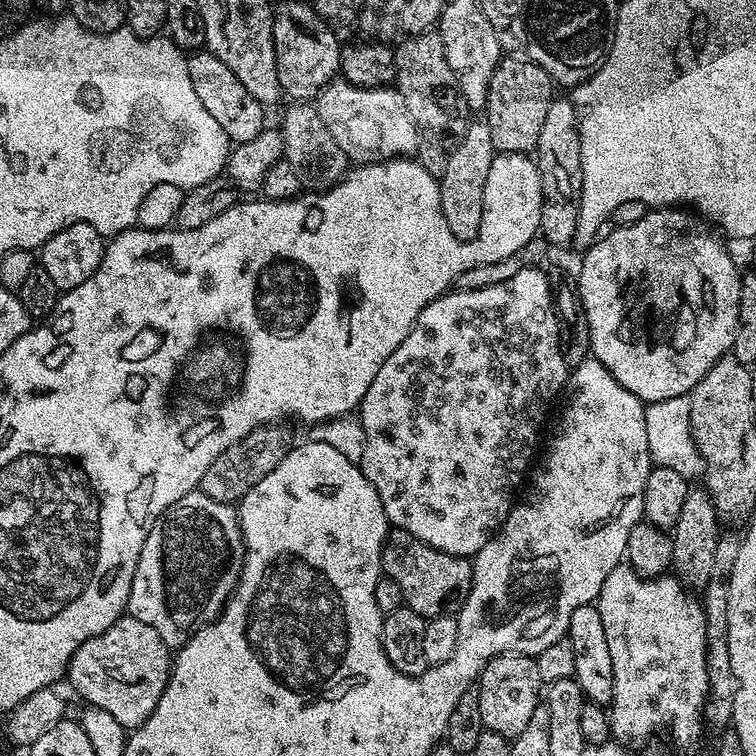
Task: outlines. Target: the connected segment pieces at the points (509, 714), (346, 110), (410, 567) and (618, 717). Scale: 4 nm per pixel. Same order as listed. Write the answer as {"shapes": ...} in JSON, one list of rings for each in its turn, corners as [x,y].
{"shapes":[[[[509,654],[496,656],[482,670],[478,681],[482,722],[487,731],[515,738],[530,722],[534,710],[542,702],[542,685],[538,666],[530,656]]],[[[337,78],[316,96],[314,107],[326,130],[330,130],[330,138],[334,138],[353,165],[408,158],[420,144],[421,129],[417,128],[414,118],[410,118],[406,98],[402,98],[400,89],[395,86],[363,88]]],[[[392,528],[384,539],[383,575],[402,586],[406,607],[425,618],[452,614],[459,609],[470,594],[472,565],[469,557],[446,554],[401,528]]],[[[622,562],[602,582],[600,595],[594,603],[602,614],[606,629],[606,643],[610,649],[610,662],[614,662],[610,719],[612,734],[625,746],[643,745],[651,741],[655,732],[668,732],[680,748],[688,748],[706,732],[704,705],[708,702],[708,671],[706,670],[706,614],[704,605],[696,600],[675,575],[640,576],[627,562]]]]}

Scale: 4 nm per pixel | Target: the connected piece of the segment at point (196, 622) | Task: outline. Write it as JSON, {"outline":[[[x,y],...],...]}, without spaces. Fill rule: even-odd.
{"outline":[[[197,490],[186,494],[178,502],[174,502],[162,515],[154,522],[154,526],[146,534],[146,542],[142,542],[142,554],[138,554],[138,566],[134,566],[134,582],[130,586],[130,598],[126,609],[127,615],[138,618],[138,622],[146,622],[146,626],[154,626],[162,638],[162,642],[167,644],[169,649],[178,650],[181,646],[199,630],[203,624],[210,624],[221,612],[224,611],[224,603],[227,602],[232,591],[236,588],[236,583],[240,581],[240,565],[242,563],[242,537],[240,535],[240,525],[238,523],[238,512],[231,503],[226,501],[215,501]]]}

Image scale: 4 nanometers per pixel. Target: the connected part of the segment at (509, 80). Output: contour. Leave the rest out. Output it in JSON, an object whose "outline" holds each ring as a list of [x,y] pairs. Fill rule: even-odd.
{"outline":[[[516,54],[501,59],[494,74],[490,74],[486,102],[482,109],[497,153],[535,153],[546,110],[550,110],[550,102],[554,99],[552,88],[554,89],[554,82],[548,77],[546,70],[542,70],[542,66],[532,60],[525,60]]]}

